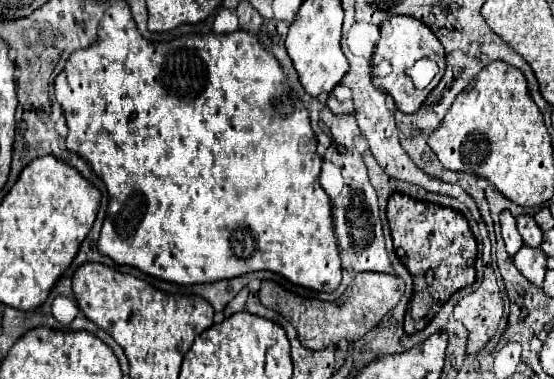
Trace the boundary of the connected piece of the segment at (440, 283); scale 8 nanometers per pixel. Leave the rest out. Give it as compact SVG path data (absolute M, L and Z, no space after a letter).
M393 194L387 204L387 220L393 236L393 246L399 260L407 266L415 280L415 292L423 290L423 276L429 268L435 272L433 284L427 288L433 298L433 308L427 316L415 320L411 312L405 314L405 332L413 334L427 326L427 322L437 314L437 310L455 294L459 288L465 288L475 282L475 258L477 258L477 242L469 228L465 216L453 208L419 202L403 194Z

